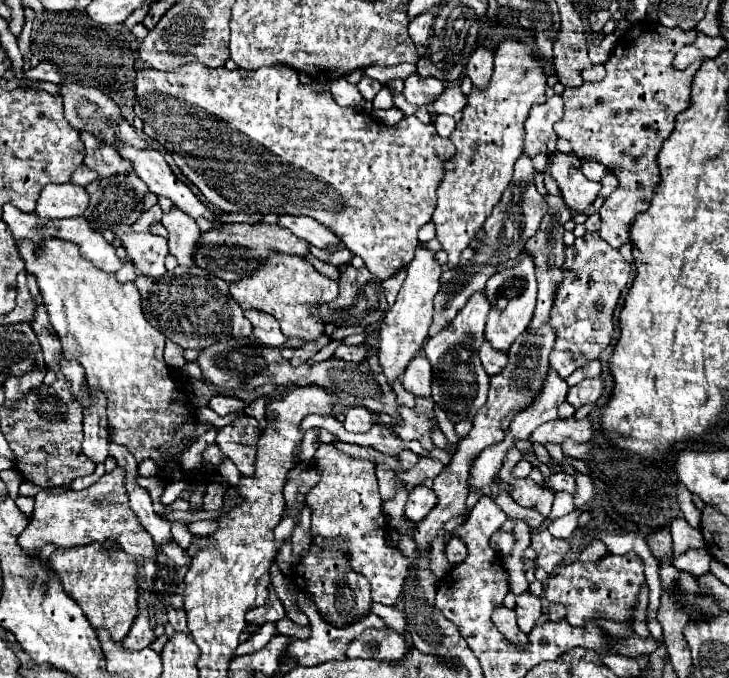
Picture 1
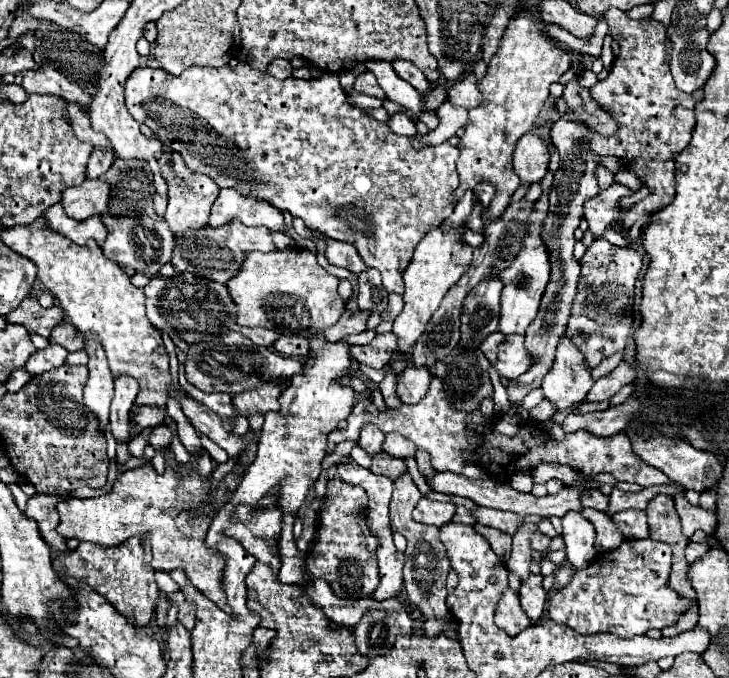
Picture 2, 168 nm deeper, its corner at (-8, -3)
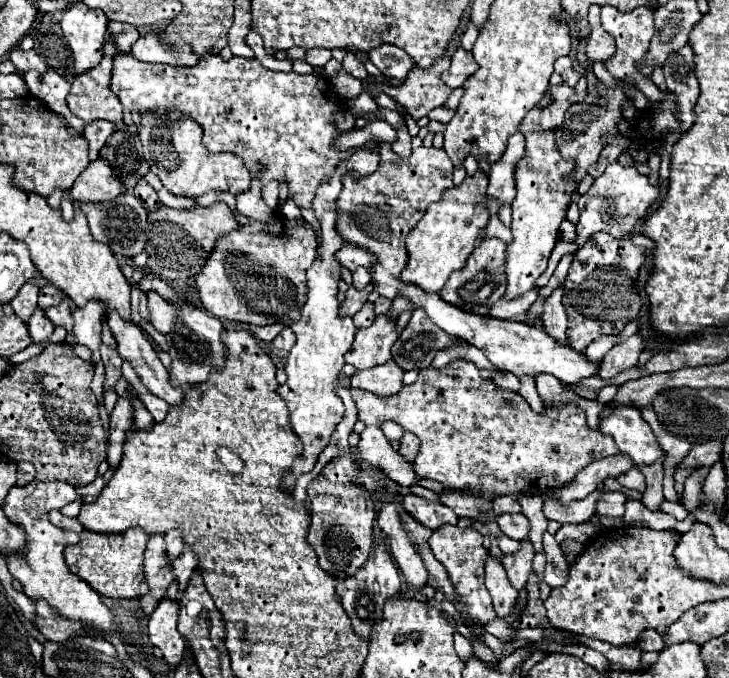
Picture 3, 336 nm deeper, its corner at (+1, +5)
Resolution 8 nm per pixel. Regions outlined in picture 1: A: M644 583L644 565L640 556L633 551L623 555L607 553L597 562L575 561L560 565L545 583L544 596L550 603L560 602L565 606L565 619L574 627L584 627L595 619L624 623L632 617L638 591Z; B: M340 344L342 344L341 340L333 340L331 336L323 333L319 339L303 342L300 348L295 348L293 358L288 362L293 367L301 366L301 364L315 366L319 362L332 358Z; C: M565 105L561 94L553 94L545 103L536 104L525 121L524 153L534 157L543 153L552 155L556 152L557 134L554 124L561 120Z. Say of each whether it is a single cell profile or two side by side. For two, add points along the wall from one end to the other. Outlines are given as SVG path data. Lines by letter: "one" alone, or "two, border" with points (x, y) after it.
A: one
B: two, border (332, 339), (318, 351), (304, 363)
C: one

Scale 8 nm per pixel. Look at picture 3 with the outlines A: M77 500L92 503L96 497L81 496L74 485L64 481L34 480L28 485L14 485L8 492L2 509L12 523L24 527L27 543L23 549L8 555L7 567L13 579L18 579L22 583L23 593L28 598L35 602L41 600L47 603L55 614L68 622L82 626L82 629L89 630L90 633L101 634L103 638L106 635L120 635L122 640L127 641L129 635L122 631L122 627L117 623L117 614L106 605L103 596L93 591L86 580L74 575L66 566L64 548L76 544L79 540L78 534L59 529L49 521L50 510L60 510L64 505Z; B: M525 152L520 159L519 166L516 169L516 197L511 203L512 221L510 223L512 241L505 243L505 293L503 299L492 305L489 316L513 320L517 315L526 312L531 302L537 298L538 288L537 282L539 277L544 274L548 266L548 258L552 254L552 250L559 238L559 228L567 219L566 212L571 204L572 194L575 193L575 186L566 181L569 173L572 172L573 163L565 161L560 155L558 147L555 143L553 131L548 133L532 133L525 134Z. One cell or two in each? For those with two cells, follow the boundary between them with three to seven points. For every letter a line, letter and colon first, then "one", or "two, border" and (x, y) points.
A: one
B: two, border (537, 289), (532, 288), (524, 294), (509, 300), (503, 299)

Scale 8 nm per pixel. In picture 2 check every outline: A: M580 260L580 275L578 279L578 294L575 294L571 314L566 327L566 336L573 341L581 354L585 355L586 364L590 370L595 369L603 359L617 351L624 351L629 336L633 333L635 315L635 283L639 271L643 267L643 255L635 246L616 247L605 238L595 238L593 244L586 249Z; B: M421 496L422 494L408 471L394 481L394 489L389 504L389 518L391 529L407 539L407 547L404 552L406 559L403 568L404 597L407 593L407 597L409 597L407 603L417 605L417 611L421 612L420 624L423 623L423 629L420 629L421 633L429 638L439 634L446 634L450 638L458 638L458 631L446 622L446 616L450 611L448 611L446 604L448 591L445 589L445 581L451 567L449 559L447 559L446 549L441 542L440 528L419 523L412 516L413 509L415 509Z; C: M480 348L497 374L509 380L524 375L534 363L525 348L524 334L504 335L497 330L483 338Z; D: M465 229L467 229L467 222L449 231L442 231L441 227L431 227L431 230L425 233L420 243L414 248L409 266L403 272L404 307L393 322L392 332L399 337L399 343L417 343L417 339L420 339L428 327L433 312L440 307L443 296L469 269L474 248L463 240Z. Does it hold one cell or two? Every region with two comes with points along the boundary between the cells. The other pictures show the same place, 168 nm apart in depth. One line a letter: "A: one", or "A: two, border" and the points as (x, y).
A: one
B: one
C: one
D: one

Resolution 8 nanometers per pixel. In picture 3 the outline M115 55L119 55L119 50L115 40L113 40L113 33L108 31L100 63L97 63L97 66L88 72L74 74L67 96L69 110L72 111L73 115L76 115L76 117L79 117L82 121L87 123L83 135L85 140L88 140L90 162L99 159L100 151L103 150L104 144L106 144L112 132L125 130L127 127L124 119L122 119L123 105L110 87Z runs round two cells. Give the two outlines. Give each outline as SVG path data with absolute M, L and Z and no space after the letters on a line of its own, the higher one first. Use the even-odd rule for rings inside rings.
M108 31L100 63L97 63L97 66L93 67L93 69L90 69L88 72L74 74L73 80L71 81L71 88L67 96L67 104L72 114L76 115L76 117L79 117L87 124L105 120L105 122L112 123L115 131L120 131L125 130L127 125L124 119L122 119L123 105L110 87L115 55L119 55L119 50L115 40L113 40L113 33Z
M99 120L97 122L86 124L83 135L89 144L89 161L96 161L99 159L100 151L103 150L108 137L115 132L112 123Z

